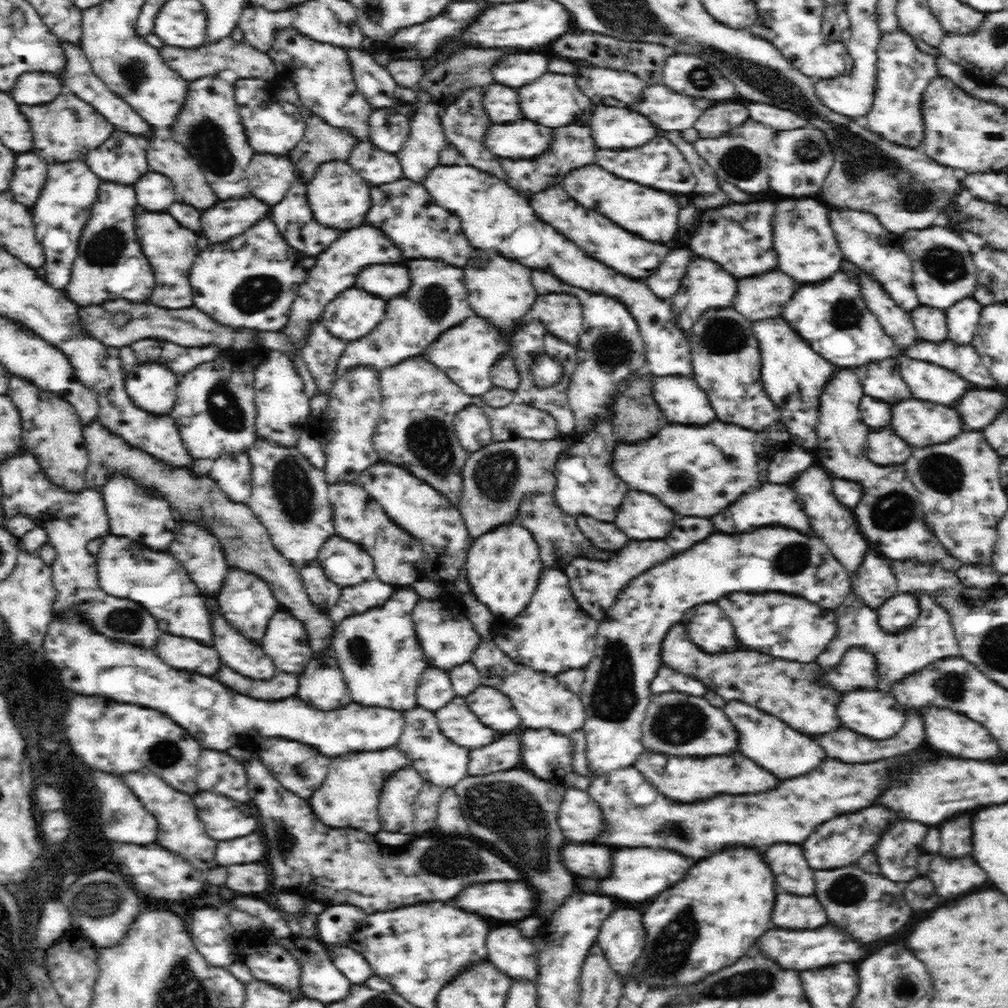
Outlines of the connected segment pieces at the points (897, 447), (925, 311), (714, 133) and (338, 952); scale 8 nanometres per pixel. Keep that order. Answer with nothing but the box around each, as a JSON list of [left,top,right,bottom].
[[868,426,912,464],[912,306,948,342],[696,102,748,138],[330,946,375,985]]

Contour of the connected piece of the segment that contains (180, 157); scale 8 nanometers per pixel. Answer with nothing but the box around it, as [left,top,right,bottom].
[143,135,218,211]

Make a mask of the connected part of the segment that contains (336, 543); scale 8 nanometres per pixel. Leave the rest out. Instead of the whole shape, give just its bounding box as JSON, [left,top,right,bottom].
[318,534,376,586]

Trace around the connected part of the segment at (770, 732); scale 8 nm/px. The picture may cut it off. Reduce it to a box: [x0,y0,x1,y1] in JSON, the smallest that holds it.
[724,700,828,778]

